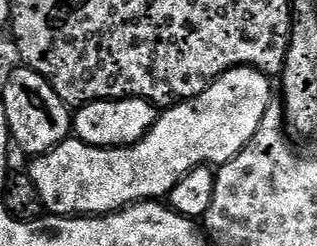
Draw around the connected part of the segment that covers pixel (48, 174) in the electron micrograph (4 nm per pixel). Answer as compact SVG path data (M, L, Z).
M233 67L195 99L185 99L183 103L165 108L150 132L131 147L90 147L77 137L66 139L47 155L37 156L28 168L43 208L49 214L51 211L54 217L101 217L121 211L132 203L158 201L169 196L170 190L192 169L226 163L234 159L248 141L252 141L252 133L256 133L256 125L260 125L260 117L264 117L272 102L270 83L268 76L255 67Z

